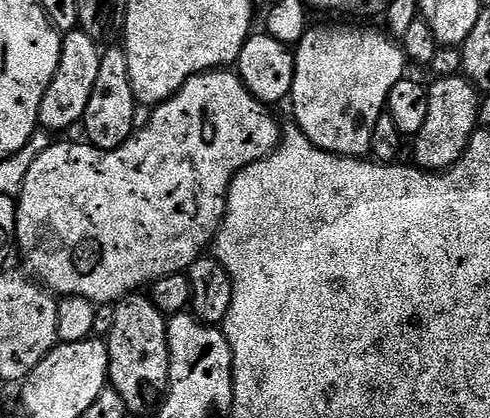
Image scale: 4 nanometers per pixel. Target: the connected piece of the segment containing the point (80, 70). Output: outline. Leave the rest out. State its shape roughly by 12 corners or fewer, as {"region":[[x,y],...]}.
{"region":[[84,29],[62,34],[41,99],[47,131],[76,128],[103,58]]}

